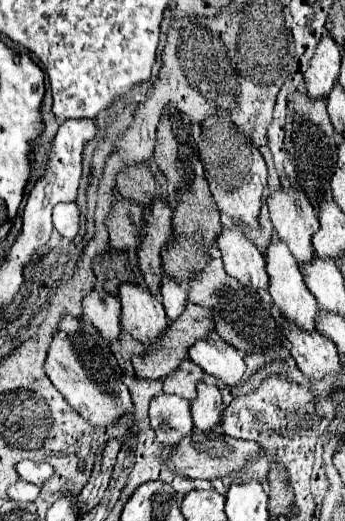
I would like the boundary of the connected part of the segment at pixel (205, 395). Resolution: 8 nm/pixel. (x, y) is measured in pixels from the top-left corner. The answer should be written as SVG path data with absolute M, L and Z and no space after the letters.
M200 381L196 391L196 399L190 403L194 427L198 431L210 431L222 419L222 395L214 383L206 381Z

